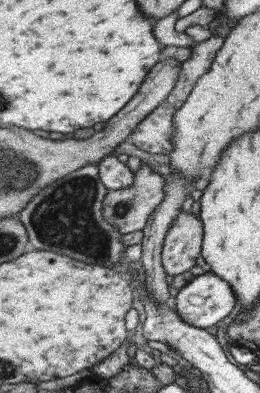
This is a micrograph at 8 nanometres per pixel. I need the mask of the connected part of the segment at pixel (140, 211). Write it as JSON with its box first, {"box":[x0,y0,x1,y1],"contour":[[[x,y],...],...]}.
{"box":[103,161,166,234],"contour":[[[142,161],[140,168],[133,173],[133,185],[120,190],[109,190],[103,200],[103,217],[116,227],[118,234],[142,233],[149,216],[163,201],[166,177]]]}

